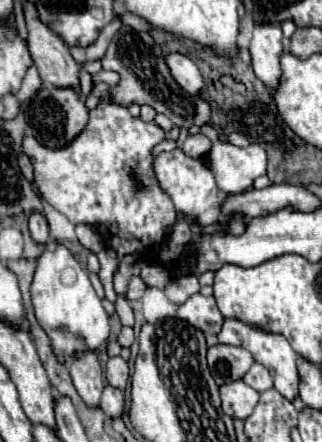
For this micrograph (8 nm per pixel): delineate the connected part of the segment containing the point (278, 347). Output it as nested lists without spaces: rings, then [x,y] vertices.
[[[235,318],[231,320],[225,320],[223,322],[223,330],[219,334],[219,342],[221,344],[229,344],[229,346],[241,346],[245,350],[249,350],[255,358],[255,362],[263,364],[273,380],[275,380],[275,390],[287,398],[289,402],[293,402],[297,396],[299,396],[299,374],[297,374],[297,352],[291,348],[291,344],[287,342],[285,336],[279,336],[279,334],[273,334],[273,332],[263,332],[261,328],[253,328],[249,324],[243,324]]]

